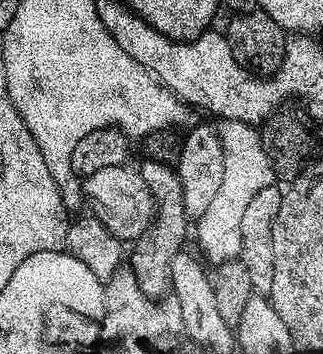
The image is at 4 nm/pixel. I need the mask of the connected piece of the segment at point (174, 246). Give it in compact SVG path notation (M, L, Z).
M144 159L144 162L139 162L138 168L142 179L146 179L146 187L150 187L154 212L148 230L136 238L131 246L130 266L142 292L150 299L162 299L172 287L170 263L174 255L185 248L184 239L187 235L189 238L190 218L182 195L182 183L173 166L155 159Z

